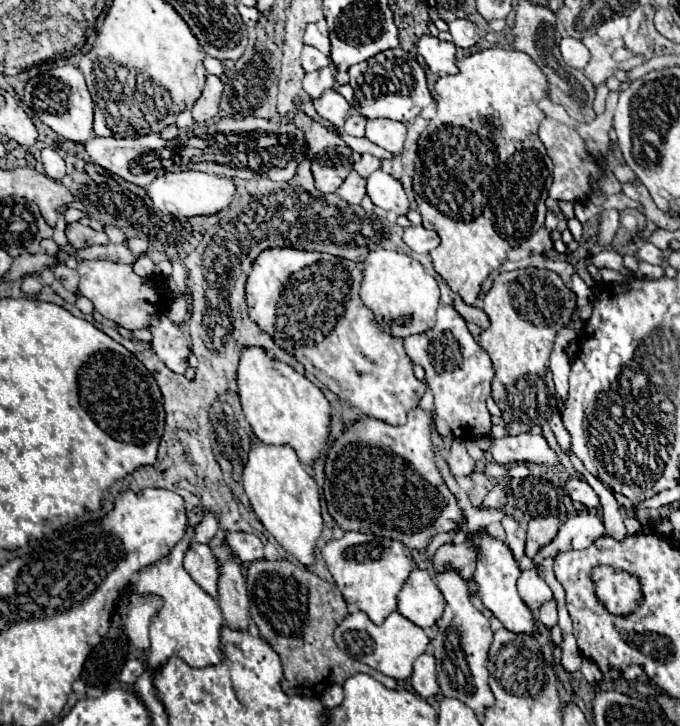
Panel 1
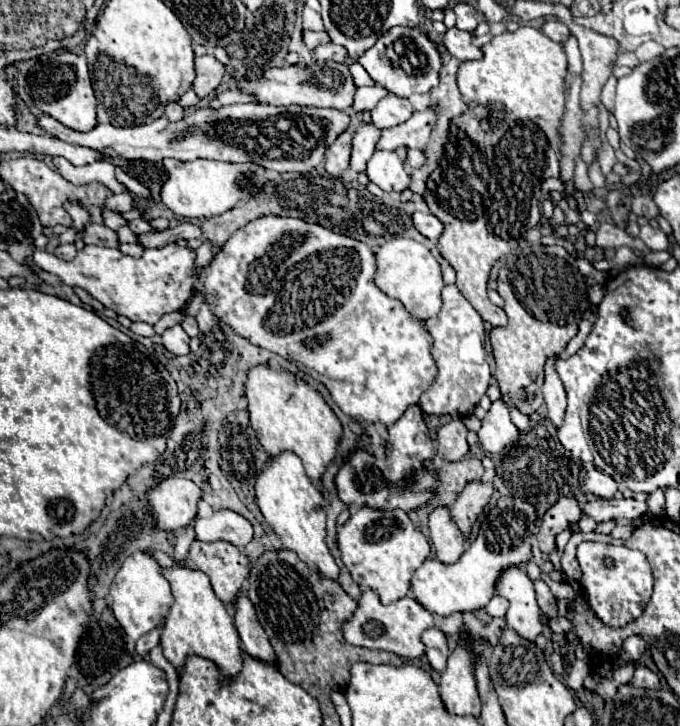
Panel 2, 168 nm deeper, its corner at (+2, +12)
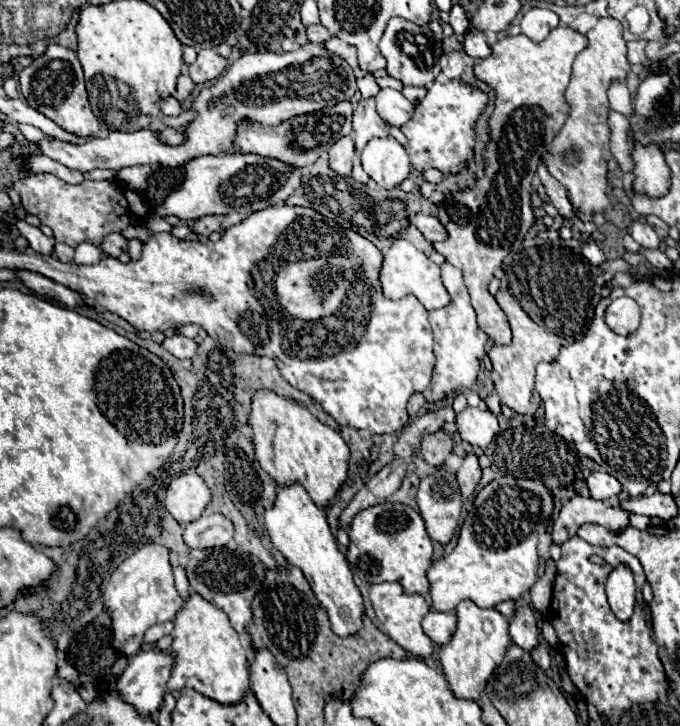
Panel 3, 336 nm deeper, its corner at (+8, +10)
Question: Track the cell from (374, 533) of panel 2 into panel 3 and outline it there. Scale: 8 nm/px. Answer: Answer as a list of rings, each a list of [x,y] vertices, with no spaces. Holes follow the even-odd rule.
[[[376,504],[370,506],[366,510],[360,510],[352,522],[350,522],[350,530],[348,530],[348,550],[346,550],[346,560],[352,568],[352,572],[368,584],[378,584],[378,582],[400,582],[404,586],[406,594],[426,594],[428,592],[428,580],[426,580],[426,568],[432,562],[432,540],[424,528],[422,516],[412,510],[406,504]]]

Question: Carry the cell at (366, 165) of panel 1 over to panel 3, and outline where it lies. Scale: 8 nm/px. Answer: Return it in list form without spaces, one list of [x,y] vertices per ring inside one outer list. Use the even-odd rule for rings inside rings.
[[[448,80],[444,84],[434,82],[426,96],[416,104],[416,110],[400,130],[410,140],[412,166],[416,170],[438,168],[440,172],[456,172],[464,166],[466,158],[472,156],[474,144],[474,124],[484,110],[488,98],[484,92],[464,84]]]

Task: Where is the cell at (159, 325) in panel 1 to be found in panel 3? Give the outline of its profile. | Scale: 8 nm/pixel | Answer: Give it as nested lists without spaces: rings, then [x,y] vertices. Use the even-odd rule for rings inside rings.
[[[174,334],[174,336],[164,338],[162,348],[168,350],[168,352],[170,352],[172,356],[176,356],[176,358],[192,358],[192,356],[196,354],[196,348],[198,348],[198,346],[196,346],[194,340]]]

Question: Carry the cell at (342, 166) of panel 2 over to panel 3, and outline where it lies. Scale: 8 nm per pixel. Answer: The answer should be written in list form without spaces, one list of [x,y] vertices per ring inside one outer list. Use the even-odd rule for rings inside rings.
[[[350,136],[340,138],[332,148],[328,150],[328,166],[340,176],[348,176],[352,170],[352,160],[354,160],[354,142]]]

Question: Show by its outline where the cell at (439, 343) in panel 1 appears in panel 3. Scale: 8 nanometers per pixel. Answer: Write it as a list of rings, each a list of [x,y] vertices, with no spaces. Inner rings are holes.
[[[444,262],[440,268],[442,268],[444,288],[450,294],[450,304],[442,310],[430,312],[436,366],[434,366],[434,376],[432,376],[430,386],[424,390],[426,402],[442,402],[448,396],[454,396],[474,386],[480,372],[480,362],[486,356],[486,342],[488,342],[488,336],[476,324],[476,314],[474,314],[474,308],[470,306],[470,298],[462,282],[462,272],[448,262]]]

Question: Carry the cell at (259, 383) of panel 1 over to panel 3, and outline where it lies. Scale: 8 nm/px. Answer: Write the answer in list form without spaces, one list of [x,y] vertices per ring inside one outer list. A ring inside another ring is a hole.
[[[258,390],[252,396],[248,424],[254,432],[254,450],[258,464],[278,482],[278,486],[300,482],[310,498],[326,508],[346,480],[350,450],[334,428],[322,424],[306,406],[290,402],[272,390]]]

